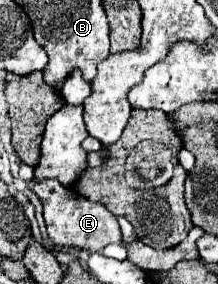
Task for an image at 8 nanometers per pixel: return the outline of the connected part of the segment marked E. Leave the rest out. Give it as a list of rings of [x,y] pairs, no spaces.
[[[30,181],[30,189],[40,197],[44,205],[44,221],[50,239],[62,247],[80,247],[88,251],[102,251],[108,243],[122,243],[118,219],[100,203],[92,203],[80,197],[72,189],[64,189],[58,181]]]

